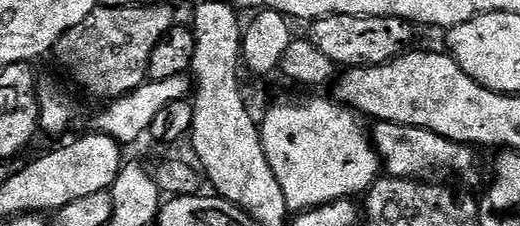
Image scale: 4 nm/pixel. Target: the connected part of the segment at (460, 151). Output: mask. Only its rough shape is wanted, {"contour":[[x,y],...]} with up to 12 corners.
{"contour":[[375,121],[374,150],[391,178],[478,174],[475,147],[428,128]]}

